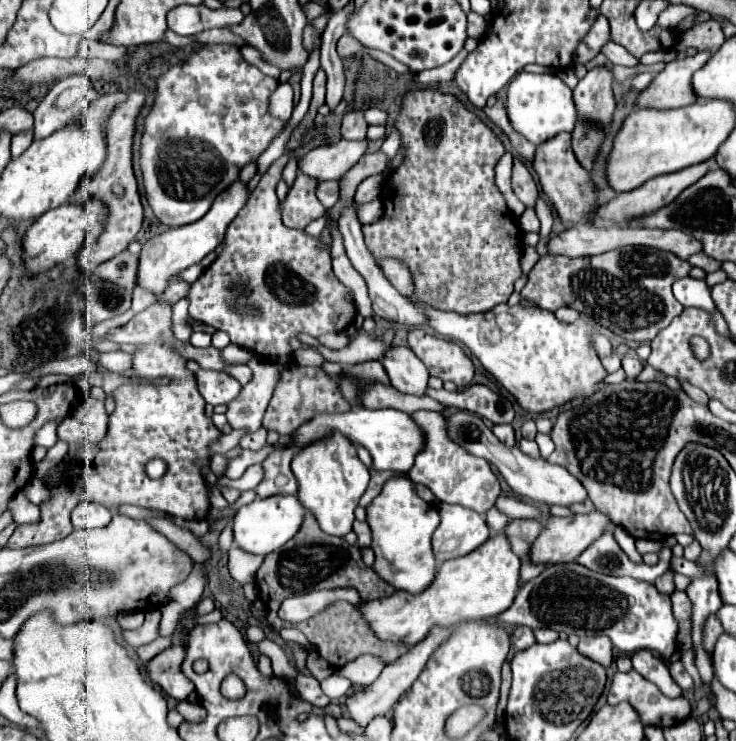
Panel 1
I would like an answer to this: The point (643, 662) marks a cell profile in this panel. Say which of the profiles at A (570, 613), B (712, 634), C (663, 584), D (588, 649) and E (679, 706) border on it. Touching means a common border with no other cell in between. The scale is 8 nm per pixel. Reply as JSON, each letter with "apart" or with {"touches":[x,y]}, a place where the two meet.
{"A":{"touches":[652,651]},"B":"apart","C":"apart","D":"apart","E":{"touches":[655,685]}}

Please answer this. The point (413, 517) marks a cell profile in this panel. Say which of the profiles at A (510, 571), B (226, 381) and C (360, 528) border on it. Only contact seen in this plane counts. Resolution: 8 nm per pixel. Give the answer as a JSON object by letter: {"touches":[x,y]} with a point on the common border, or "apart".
{"A":{"touches":[422,590]},"B":"apart","C":{"touches":[371,533]}}

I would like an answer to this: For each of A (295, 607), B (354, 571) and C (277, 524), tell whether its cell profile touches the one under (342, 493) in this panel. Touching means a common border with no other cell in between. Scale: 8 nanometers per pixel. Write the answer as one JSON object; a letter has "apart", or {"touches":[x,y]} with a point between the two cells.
{"A":"apart","B":{"touches":[321,529]},"C":{"touches":[301,503]}}

